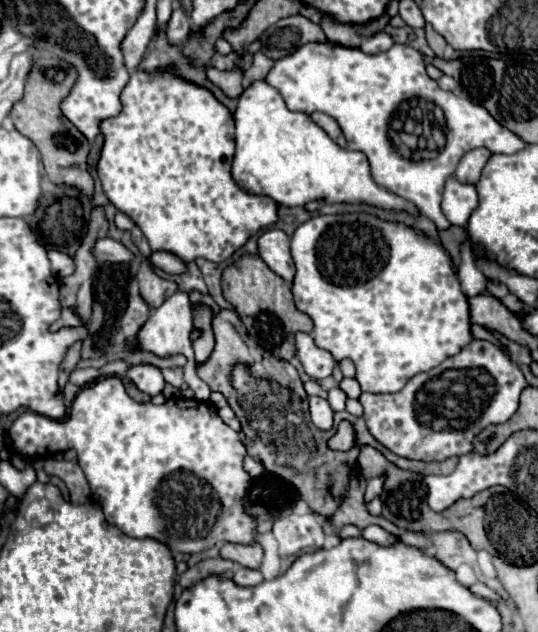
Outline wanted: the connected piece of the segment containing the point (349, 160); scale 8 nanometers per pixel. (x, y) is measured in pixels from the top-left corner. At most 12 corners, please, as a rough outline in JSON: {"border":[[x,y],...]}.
{"border":[[276,88],[238,100],[232,178],[280,206],[364,202],[420,216],[380,188]]}

